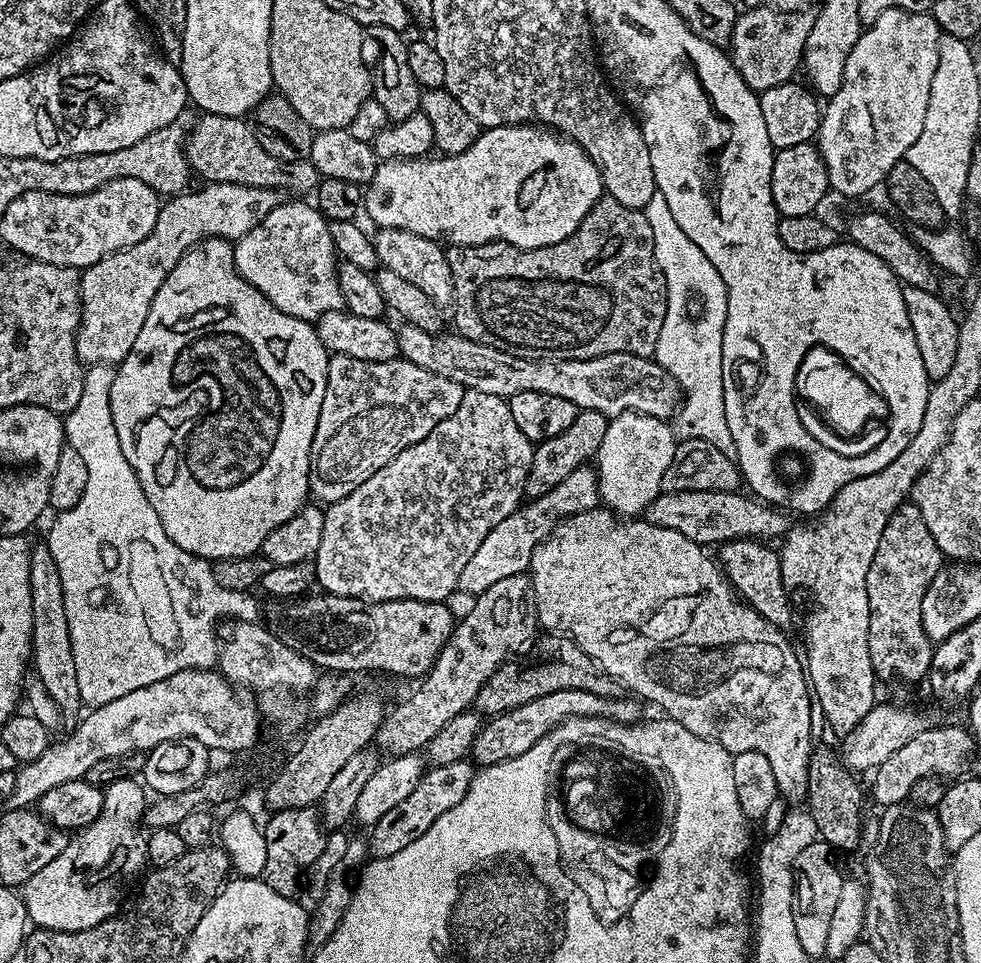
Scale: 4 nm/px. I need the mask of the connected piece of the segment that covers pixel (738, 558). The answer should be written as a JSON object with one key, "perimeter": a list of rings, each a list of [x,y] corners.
{"perimeter":[[[757,539],[728,540],[719,545],[720,556],[718,562],[728,582],[732,584],[735,591],[750,605],[759,616],[766,618],[774,627],[788,630],[792,624],[792,608],[788,605],[789,589],[782,582],[782,570],[780,569],[780,554],[775,547],[767,548],[767,543],[759,542]]]}

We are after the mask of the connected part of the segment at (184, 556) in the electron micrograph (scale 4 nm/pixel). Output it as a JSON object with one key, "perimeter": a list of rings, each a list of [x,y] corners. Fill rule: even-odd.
{"perimeter":[[[94,364],[91,365],[85,371],[84,381],[82,382],[82,396],[78,398],[78,404],[74,406],[74,410],[70,410],[63,417],[64,421],[64,434],[66,437],[67,447],[78,450],[80,457],[84,459],[86,465],[86,490],[82,494],[82,498],[78,502],[78,506],[74,506],[70,510],[59,513],[55,518],[56,521],[52,524],[52,529],[48,532],[48,537],[46,537],[46,543],[50,554],[54,554],[54,566],[58,566],[58,578],[62,578],[62,598],[66,598],[66,622],[70,622],[70,646],[72,647],[72,653],[74,654],[74,670],[76,671],[76,677],[78,678],[78,690],[80,691],[81,701],[89,709],[100,708],[106,702],[114,702],[114,698],[122,698],[122,694],[130,694],[134,690],[138,690],[142,686],[150,686],[154,682],[162,682],[166,678],[170,678],[170,674],[178,674],[184,670],[190,670],[191,668],[207,668],[211,669],[213,665],[217,663],[218,657],[220,655],[220,644],[218,643],[218,628],[216,632],[216,623],[219,620],[228,620],[224,622],[256,622],[261,619],[260,617],[260,604],[251,596],[248,592],[239,592],[236,588],[227,588],[226,585],[220,584],[220,580],[216,577],[216,572],[211,563],[207,560],[203,560],[200,556],[195,556],[190,554],[186,550],[182,550],[182,546],[178,546],[173,542],[170,537],[166,534],[166,530],[162,530],[162,522],[158,522],[158,514],[154,514],[154,506],[150,506],[150,502],[146,498],[146,494],[142,490],[142,486],[138,482],[138,478],[134,474],[134,470],[130,466],[130,462],[126,462],[126,454],[122,454],[122,446],[118,446],[118,434],[114,430],[114,420],[110,414],[110,386],[114,382],[114,368],[111,364]]]}

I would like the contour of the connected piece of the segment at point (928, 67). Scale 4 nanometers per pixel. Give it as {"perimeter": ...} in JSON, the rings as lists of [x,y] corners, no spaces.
{"perimeter":[[[903,8],[886,10],[886,14],[878,17],[871,23],[871,26],[865,27],[861,31],[858,42],[854,42],[854,50],[850,50],[850,58],[846,58],[846,74],[842,74],[842,86],[838,86],[838,94],[827,97],[823,105],[820,131],[817,132],[814,143],[820,149],[824,159],[828,186],[833,193],[837,192],[840,196],[864,196],[871,188],[876,188],[879,184],[881,187],[887,181],[893,166],[907,157],[910,146],[914,146],[914,142],[918,142],[918,134],[922,134],[922,122],[926,122],[926,106],[930,102],[930,82],[934,82],[934,70],[938,70],[938,50],[942,33],[938,22],[931,14],[927,11],[920,11],[908,11]]]}

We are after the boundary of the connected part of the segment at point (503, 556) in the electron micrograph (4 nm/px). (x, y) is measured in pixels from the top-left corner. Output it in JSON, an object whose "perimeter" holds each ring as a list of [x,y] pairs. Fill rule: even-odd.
{"perimeter":[[[585,466],[574,470],[568,478],[562,478],[554,490],[529,499],[523,506],[515,508],[510,515],[502,518],[502,522],[498,522],[498,526],[490,530],[490,534],[486,534],[486,538],[482,538],[482,546],[474,550],[474,558],[470,558],[470,562],[466,562],[466,570],[462,570],[459,591],[479,594],[494,586],[494,582],[502,582],[502,578],[527,573],[534,550],[547,536],[552,535],[553,528],[565,516],[585,512],[600,503],[600,478],[596,475],[595,467]]]}

